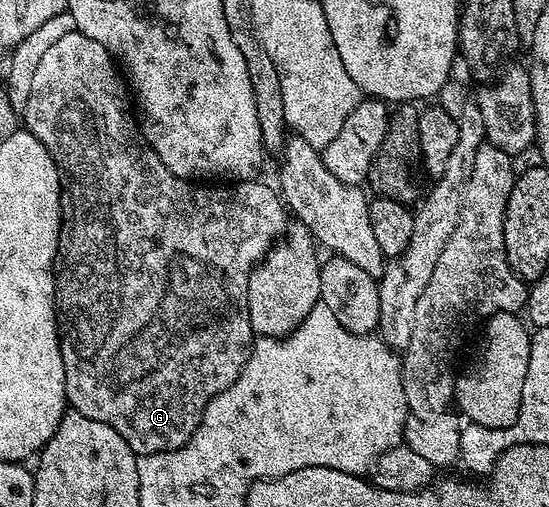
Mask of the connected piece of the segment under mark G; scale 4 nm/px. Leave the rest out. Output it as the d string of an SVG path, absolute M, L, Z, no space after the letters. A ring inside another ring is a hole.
M78 31L64 35L55 46L48 47L47 54L40 59L39 66L32 75L31 94L28 95L23 111L23 128L24 131L35 134L35 138L39 138L43 146L47 146L47 154L51 154L61 179L61 229L57 243L55 279L57 334L61 337L68 407L79 414L87 414L87 418L95 418L95 422L111 426L111 430L123 434L127 446L131 446L131 450L137 453L138 457L143 457L182 448L191 438L191 434L195 434L207 402L211 402L215 394L232 386L245 368L255 339L247 306L247 282L253 269L264 260L265 253L286 231L287 209L278 189L260 184L260 179L257 178L243 180L232 186L202 186L171 174L171 170L163 166L159 154L155 154L152 146L145 141L138 117L127 95L126 81L119 68L117 73L116 67L118 68L118 65L109 55L109 51L99 46L95 38L87 38L87 34Z

